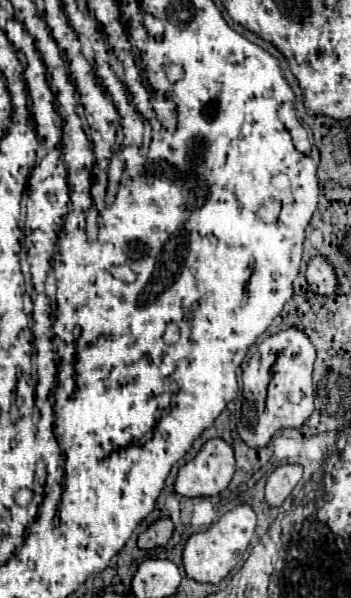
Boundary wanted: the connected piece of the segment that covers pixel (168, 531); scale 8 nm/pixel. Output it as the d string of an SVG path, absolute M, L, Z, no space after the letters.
M159 518L145 532L139 534L137 544L139 544L139 548L163 546L171 538L171 534L173 534L173 522L171 522L171 518Z

